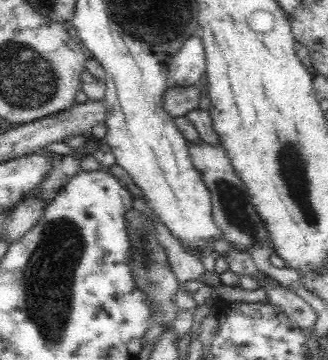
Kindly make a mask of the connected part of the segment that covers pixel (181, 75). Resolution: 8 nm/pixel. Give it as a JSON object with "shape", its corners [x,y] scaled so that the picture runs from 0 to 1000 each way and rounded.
{"shape":[[[598,94],[555,122],[515,175],[509,242],[607,236],[625,197],[625,136]]]}

